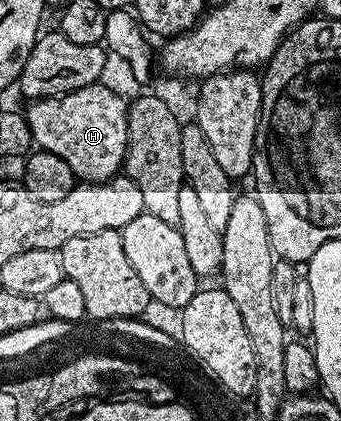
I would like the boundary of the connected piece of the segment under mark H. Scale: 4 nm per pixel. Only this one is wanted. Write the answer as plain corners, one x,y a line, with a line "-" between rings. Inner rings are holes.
100,81
97,83
90,83
87,87
82,87
76,91
69,92
68,95
56,95
53,99
37,99
30,104
31,108
26,108
25,114
27,116
27,124
31,130
31,141
32,144
38,150
48,151
53,153
57,157
61,157
61,161
65,161
65,165
69,165
69,169
73,169
76,180
86,181
89,183
101,183
108,179
115,178
116,175
120,174
121,168
124,166
124,159
126,157
126,147
127,147
127,107
128,100
122,99
117,92
111,87
106,87
106,82

